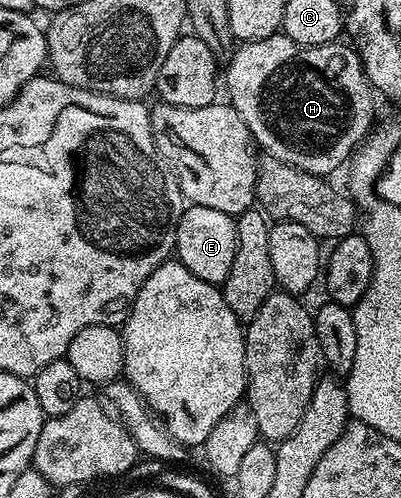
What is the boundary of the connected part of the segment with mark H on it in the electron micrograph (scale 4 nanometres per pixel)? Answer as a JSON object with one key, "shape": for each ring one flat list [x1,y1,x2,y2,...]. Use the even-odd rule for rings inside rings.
{"shape":[[277,34,270,38,262,38,261,40,250,40,241,43,239,47,233,51,230,59,227,61,228,67,228,96,236,113,243,118,248,127,253,141,260,147,260,145,268,152,267,155,271,159,278,162,284,162,290,166,294,166,303,172,309,172,315,176,322,176,325,178,331,177,331,172,339,166,340,163,347,161,352,153,356,151,358,145,374,127,372,121,372,96,374,97,374,89,368,82,368,76,364,73,364,67,360,61,360,55,356,53,355,47,349,46,344,42,333,42,330,44,323,44,322,46,306,47,302,44,293,42,289,36]]}

